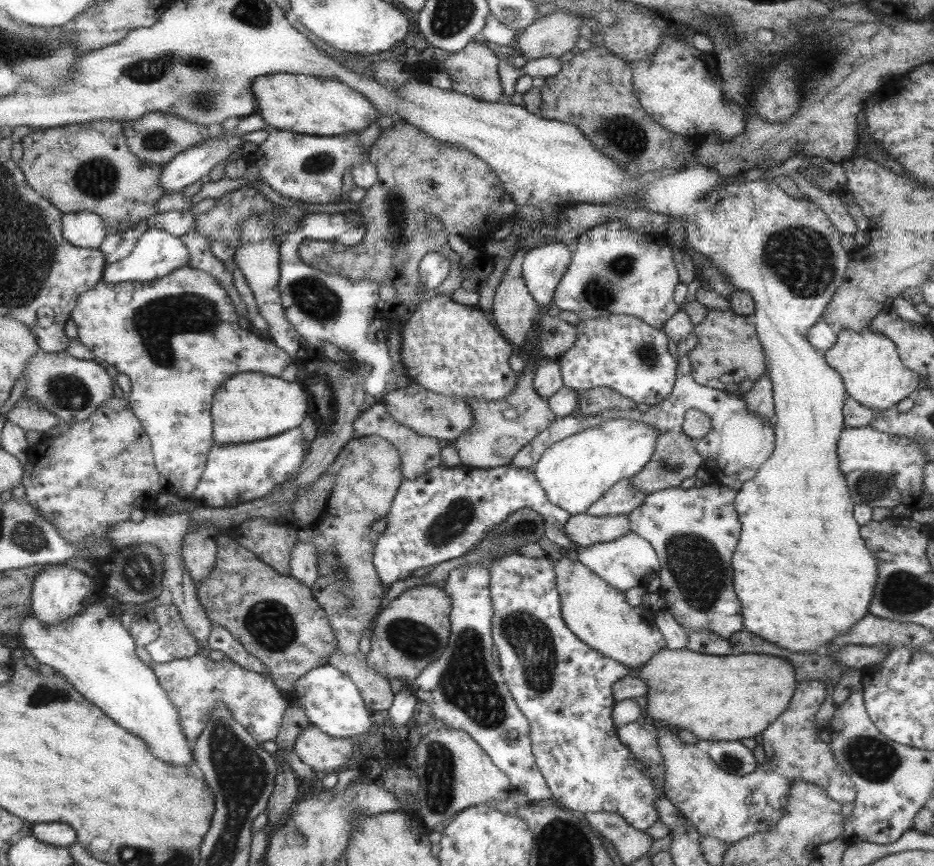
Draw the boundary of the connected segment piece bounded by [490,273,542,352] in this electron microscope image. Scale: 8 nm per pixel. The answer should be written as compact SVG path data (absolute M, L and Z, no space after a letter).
M502 276L492 300L491 323L515 352L527 343L531 322L542 313L532 299L524 279Z

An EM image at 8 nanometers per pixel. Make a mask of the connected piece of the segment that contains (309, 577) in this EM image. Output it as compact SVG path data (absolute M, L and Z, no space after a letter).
M297 539L289 552L289 575L311 587L318 579L316 546Z

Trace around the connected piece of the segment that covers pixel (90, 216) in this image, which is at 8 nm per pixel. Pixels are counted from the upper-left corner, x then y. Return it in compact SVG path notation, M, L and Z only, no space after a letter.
M83 211L64 214L62 218L64 237L75 246L89 249L99 249L108 230L101 215Z

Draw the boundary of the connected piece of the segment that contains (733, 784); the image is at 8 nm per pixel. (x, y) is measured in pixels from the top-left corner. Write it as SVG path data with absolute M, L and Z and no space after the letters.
M802 680L796 684L785 714L757 738L764 749L763 764L746 775L723 770L703 750L695 748L695 744L679 741L670 728L656 731L664 760L663 795L693 825L699 837L713 837L727 846L773 829L784 816L794 780L821 786L829 798L842 804L853 802L856 786L834 759L829 742L821 741L824 728L814 721L827 692L821 681Z

